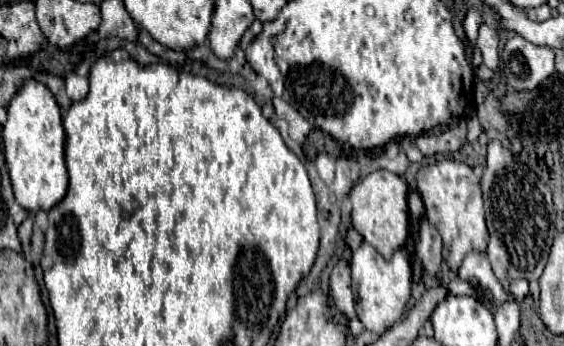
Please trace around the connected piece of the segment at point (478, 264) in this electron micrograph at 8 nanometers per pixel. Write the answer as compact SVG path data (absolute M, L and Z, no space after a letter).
M473 252L473 254L467 254L467 258L463 260L463 266L459 268L459 278L461 280L467 280L471 284L477 284L481 286L483 290L491 292L495 304L503 304L507 294L503 290L503 286L497 282L491 266L489 266L489 258L487 254L481 254L481 252Z

